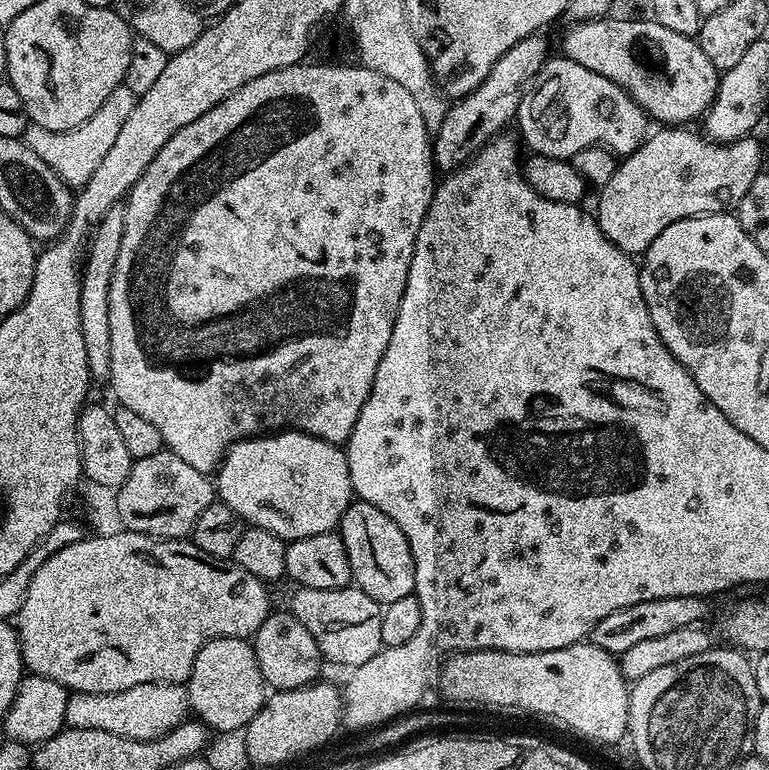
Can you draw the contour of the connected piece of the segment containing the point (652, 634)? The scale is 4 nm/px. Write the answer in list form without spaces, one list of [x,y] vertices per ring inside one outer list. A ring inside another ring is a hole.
[[[683,596],[682,598],[654,598],[650,602],[637,602],[635,606],[626,606],[606,614],[602,622],[594,626],[590,642],[610,655],[619,657],[637,642],[646,642],[646,638],[658,638],[661,634],[670,634],[682,630],[682,626],[700,624],[708,616],[709,601],[703,596]]]

